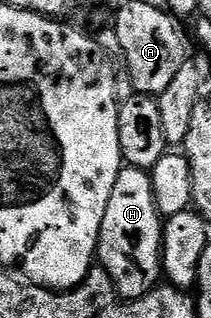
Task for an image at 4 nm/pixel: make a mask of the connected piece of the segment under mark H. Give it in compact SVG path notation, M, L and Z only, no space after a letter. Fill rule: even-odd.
M126 166L116 176L104 224L100 224L97 261L108 272L122 300L142 298L159 285L162 273L162 227L164 219L156 208L149 173ZM159 278L159 279L158 279Z

